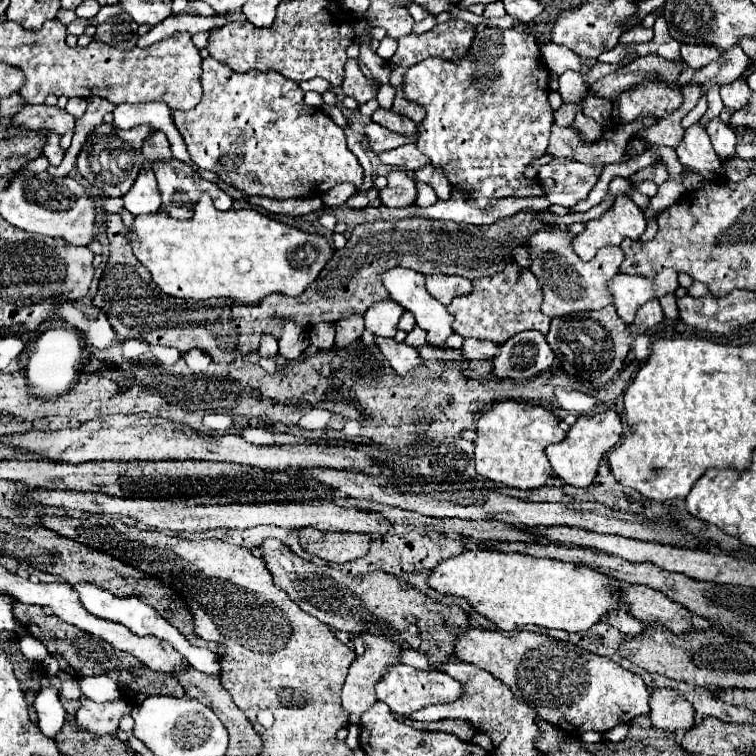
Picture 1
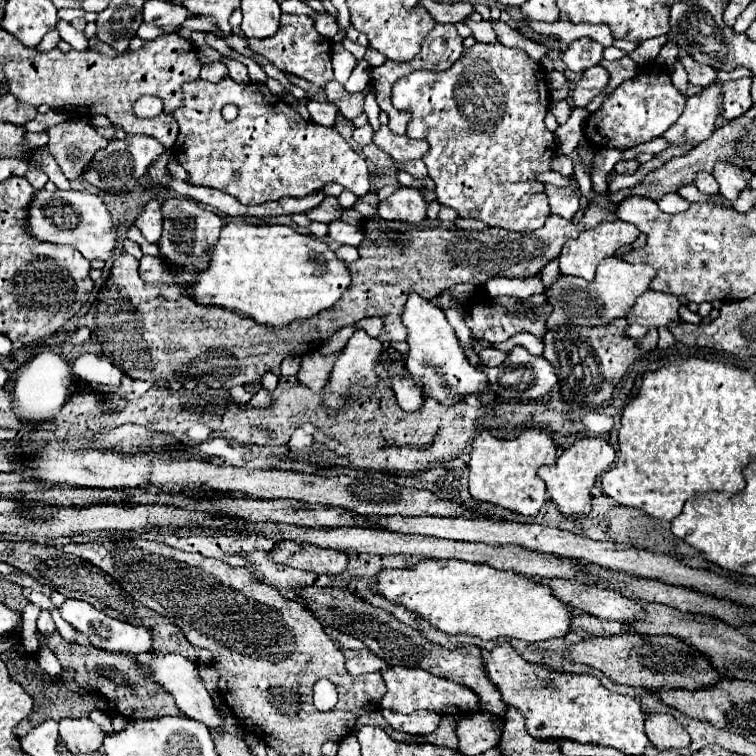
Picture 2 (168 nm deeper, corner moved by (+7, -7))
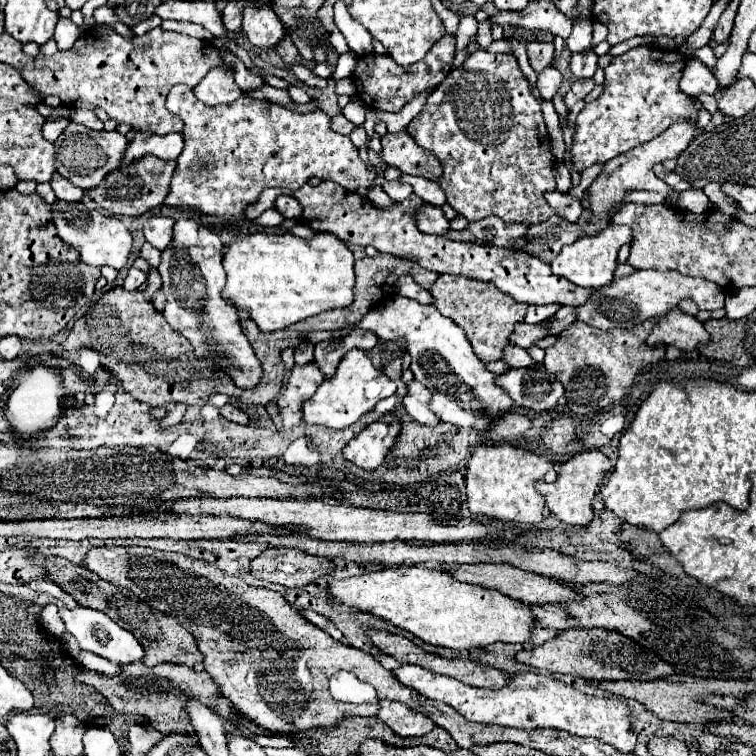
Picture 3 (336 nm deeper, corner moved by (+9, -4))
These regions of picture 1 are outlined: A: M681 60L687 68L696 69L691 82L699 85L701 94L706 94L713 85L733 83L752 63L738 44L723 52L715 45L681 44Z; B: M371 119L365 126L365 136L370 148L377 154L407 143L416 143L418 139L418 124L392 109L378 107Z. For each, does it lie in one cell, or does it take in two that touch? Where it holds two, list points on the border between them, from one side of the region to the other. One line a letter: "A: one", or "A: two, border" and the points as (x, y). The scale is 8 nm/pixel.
A: two, border (721, 52), (715, 60), (696, 70)
B: two, border (372, 120), (401, 135), (417, 133)

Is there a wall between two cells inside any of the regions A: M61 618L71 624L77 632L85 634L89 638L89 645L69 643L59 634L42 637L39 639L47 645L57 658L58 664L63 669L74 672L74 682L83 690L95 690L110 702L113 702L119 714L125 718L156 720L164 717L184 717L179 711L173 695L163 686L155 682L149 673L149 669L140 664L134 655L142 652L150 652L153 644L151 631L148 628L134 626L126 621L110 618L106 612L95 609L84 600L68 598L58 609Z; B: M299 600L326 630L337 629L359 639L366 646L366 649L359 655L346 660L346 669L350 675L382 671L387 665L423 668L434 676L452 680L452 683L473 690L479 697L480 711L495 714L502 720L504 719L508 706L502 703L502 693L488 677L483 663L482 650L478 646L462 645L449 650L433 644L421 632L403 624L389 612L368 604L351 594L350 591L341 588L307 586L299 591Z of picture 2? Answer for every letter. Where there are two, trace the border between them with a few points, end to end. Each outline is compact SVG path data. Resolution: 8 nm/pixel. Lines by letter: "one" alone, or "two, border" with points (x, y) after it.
A: two, border (89, 645), (115, 653), (133, 655)
B: two, border (366, 649), (368, 648), (387, 664)

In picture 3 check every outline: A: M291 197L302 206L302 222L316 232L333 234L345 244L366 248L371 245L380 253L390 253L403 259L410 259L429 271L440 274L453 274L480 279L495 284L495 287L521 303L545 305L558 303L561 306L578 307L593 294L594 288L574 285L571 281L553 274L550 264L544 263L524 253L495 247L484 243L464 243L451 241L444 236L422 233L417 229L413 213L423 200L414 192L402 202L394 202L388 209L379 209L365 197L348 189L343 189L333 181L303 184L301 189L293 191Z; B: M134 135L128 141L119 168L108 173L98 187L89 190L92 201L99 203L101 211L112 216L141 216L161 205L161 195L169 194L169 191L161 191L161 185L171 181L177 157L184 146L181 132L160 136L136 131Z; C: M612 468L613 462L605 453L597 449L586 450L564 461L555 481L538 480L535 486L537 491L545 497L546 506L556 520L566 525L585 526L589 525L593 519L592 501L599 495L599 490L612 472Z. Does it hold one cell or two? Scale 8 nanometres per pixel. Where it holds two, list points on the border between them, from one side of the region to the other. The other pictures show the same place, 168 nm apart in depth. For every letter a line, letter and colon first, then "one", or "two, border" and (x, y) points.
A: one
B: two, border (175, 160), (163, 160), (157, 156), (146, 155), (119, 168)
C: one

